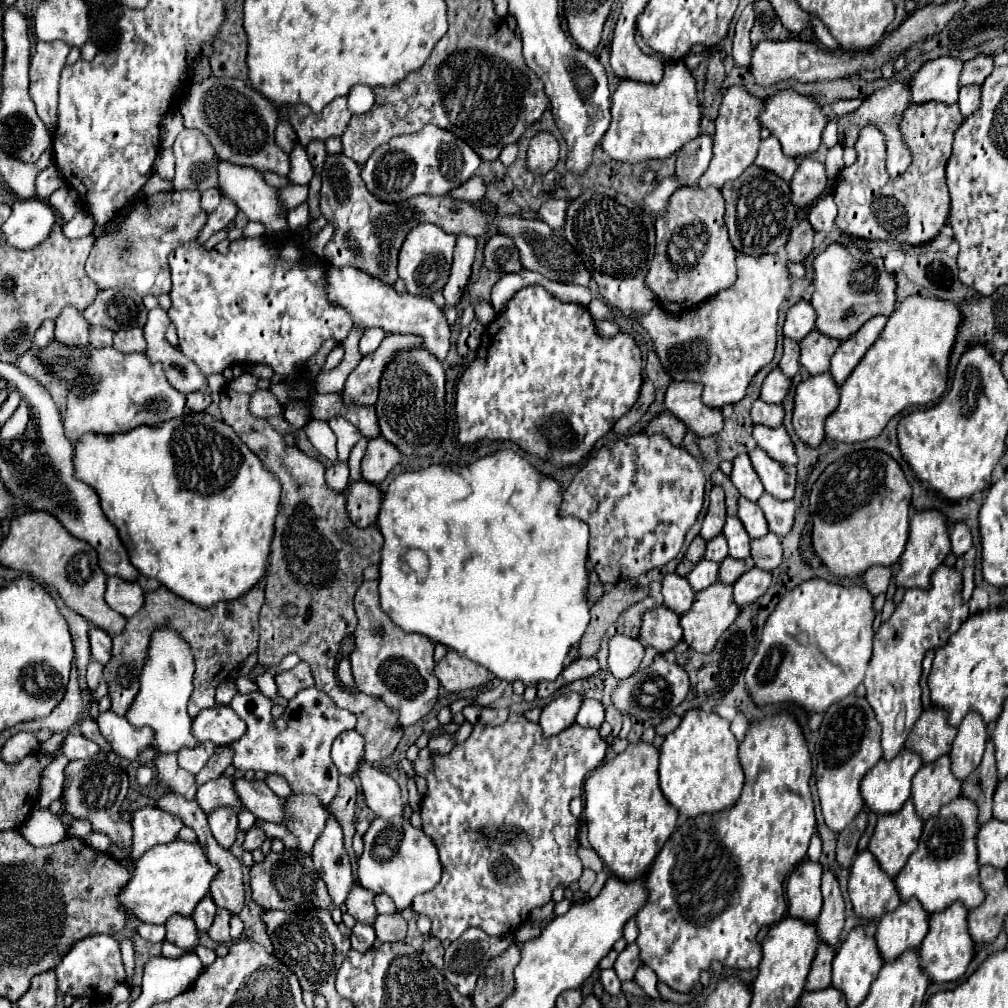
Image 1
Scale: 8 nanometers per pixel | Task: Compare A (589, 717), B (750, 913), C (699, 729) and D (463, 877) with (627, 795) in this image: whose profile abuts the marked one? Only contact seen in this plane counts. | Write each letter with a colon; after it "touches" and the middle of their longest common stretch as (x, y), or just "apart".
A: apart
B: touches (659, 852)
C: touches (661, 788)
D: touches (591, 774)

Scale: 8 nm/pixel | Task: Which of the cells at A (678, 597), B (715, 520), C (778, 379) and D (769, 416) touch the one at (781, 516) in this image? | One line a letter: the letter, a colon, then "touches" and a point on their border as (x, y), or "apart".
A: apart
B: apart
C: apart
D: apart

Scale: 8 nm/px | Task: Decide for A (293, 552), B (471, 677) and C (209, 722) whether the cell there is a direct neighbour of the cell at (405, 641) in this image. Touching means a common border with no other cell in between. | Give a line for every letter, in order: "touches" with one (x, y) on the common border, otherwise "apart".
A: touches (384, 704)
B: touches (437, 676)
C: apart

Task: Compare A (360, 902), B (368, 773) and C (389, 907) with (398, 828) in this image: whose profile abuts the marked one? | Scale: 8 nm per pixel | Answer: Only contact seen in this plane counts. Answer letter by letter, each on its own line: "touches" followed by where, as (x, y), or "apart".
A: touches (365, 887)
B: touches (388, 818)
C: touches (391, 899)

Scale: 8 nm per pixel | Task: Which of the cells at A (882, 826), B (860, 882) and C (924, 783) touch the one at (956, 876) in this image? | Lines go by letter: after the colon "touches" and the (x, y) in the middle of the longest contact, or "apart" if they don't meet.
A: touches (913, 852)
B: touches (896, 890)
C: touches (941, 808)

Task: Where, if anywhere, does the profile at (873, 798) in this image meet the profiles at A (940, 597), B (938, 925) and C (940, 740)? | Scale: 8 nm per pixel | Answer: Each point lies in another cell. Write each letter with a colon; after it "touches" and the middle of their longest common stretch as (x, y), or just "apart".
A: touches (893, 758)
B: apart
C: touches (916, 754)

